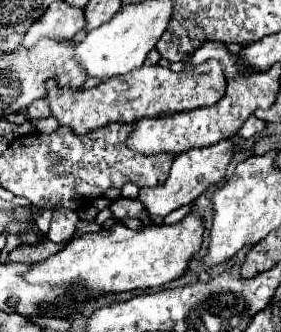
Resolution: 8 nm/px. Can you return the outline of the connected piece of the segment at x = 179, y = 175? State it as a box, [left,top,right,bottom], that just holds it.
[137,139,233,217]

